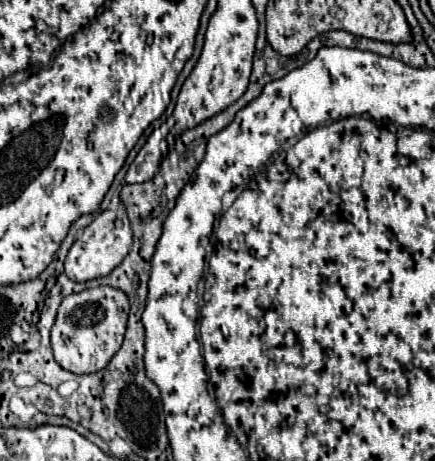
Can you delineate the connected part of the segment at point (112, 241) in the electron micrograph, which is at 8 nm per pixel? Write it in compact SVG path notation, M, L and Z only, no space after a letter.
M118 208L116 212L104 210L92 220L92 224L84 228L82 236L76 238L74 246L70 248L64 260L66 276L74 282L88 282L94 278L108 276L126 258L130 248L132 248L132 228L130 228L126 210L124 208Z

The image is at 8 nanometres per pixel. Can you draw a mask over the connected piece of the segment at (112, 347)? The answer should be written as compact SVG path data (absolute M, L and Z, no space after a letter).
M98 286L66 296L58 308L58 316L50 332L54 360L72 374L92 374L104 370L122 346L128 310L130 304L126 294L110 286Z

